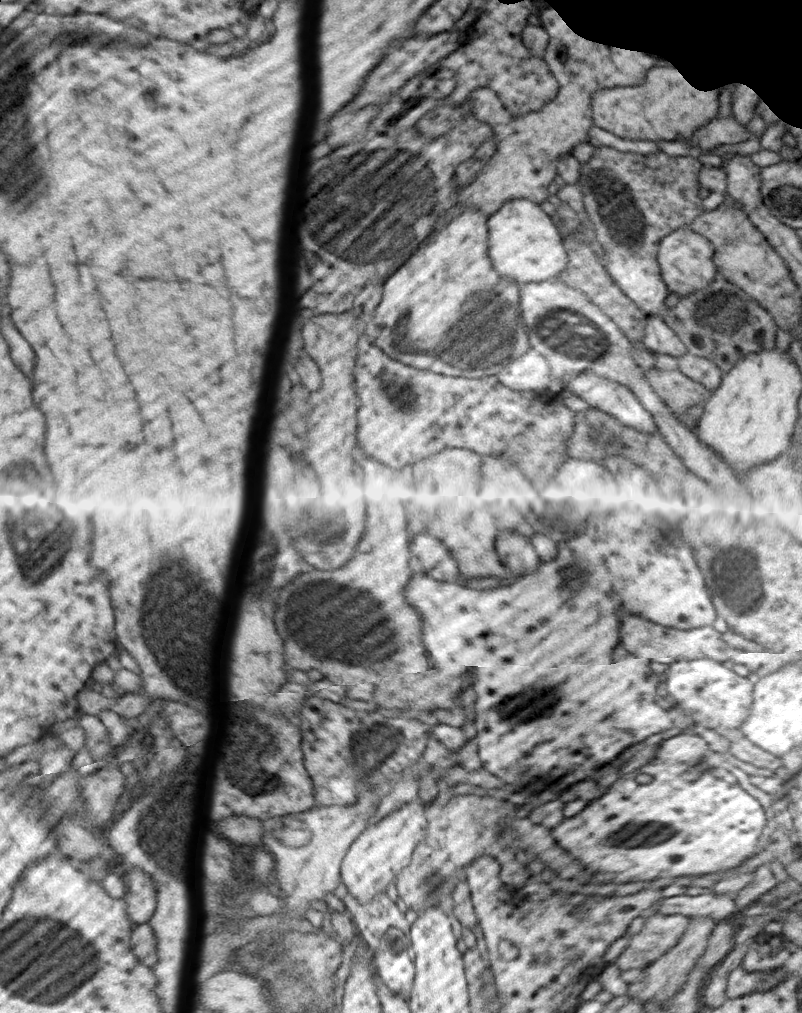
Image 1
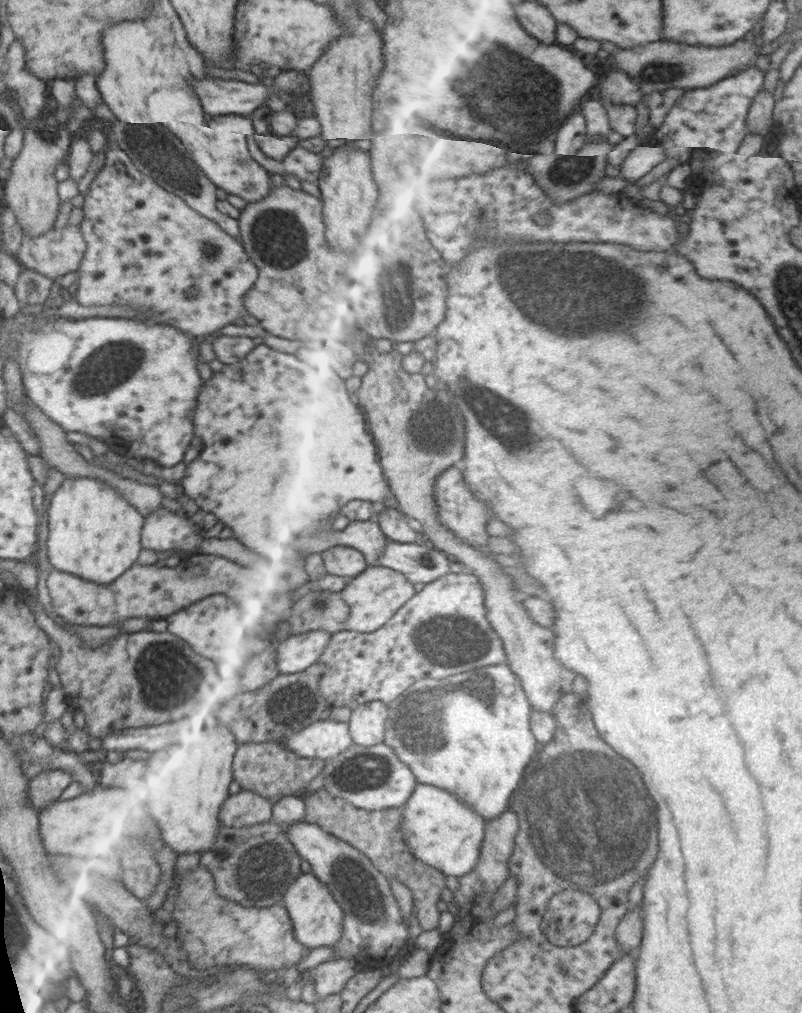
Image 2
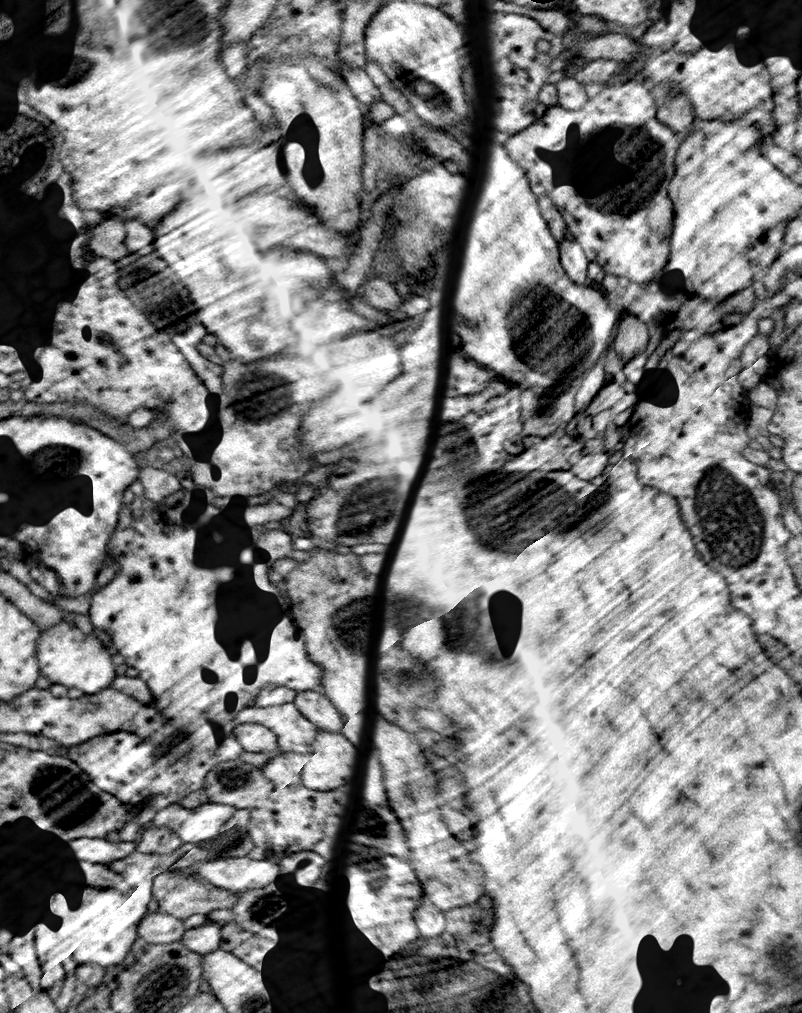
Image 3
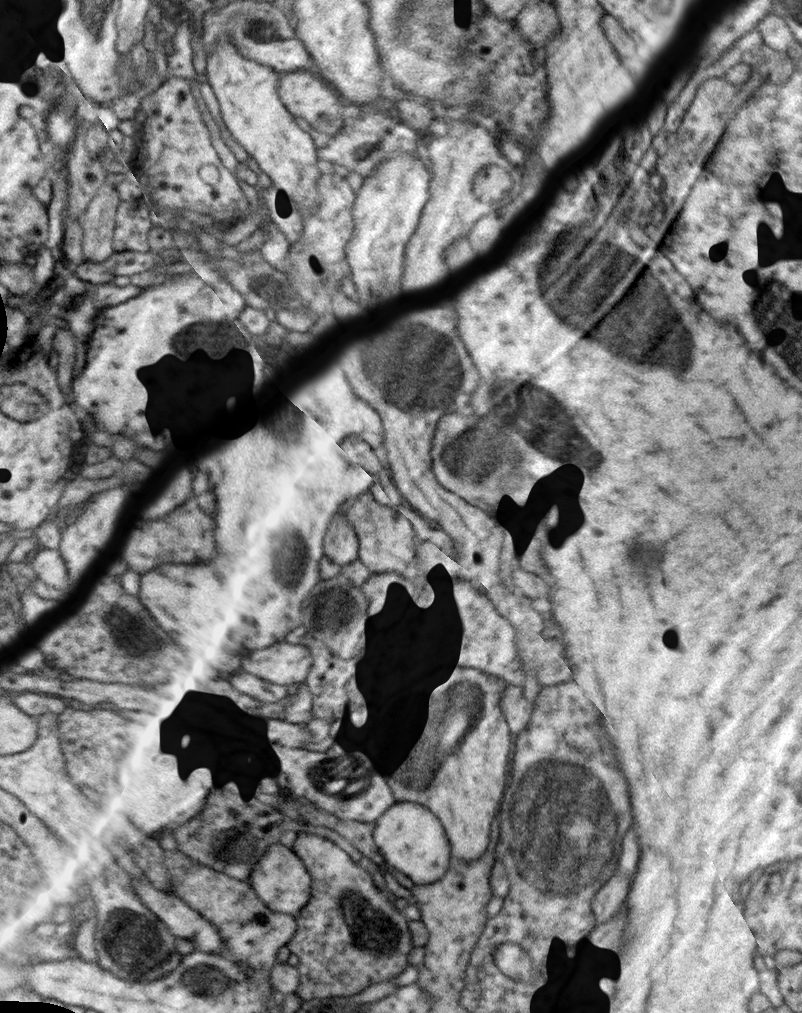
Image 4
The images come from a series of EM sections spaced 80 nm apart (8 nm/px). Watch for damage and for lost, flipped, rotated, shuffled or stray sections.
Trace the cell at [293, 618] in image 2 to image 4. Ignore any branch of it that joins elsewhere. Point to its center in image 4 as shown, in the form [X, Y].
[343, 618]

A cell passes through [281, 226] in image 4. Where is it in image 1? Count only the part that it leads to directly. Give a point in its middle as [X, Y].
[462, 908]

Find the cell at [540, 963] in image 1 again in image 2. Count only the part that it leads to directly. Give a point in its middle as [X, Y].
[145, 242]

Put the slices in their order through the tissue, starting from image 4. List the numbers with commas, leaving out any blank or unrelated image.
4, 1, 3, 2

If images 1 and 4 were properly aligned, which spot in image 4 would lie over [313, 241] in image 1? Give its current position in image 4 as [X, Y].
[595, 770]

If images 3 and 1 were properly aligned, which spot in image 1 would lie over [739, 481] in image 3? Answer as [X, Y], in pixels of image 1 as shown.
[15, 556]

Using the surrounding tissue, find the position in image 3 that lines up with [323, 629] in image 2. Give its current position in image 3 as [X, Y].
[235, 802]

